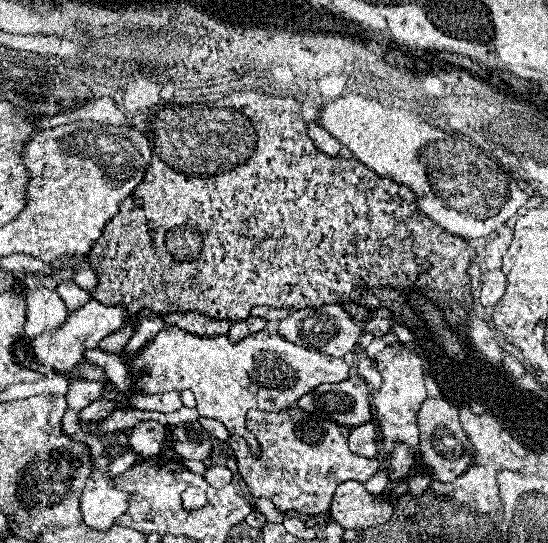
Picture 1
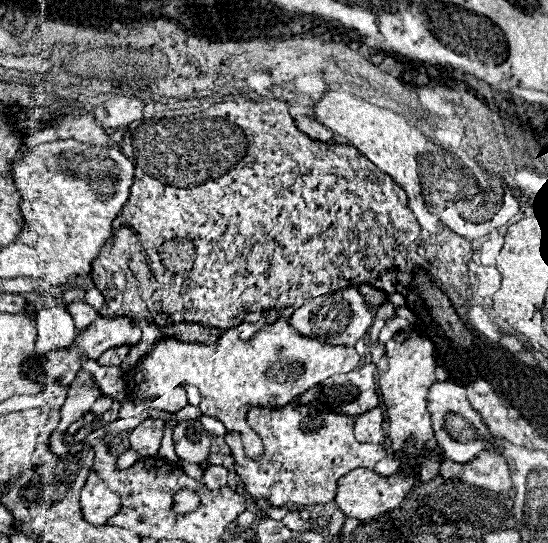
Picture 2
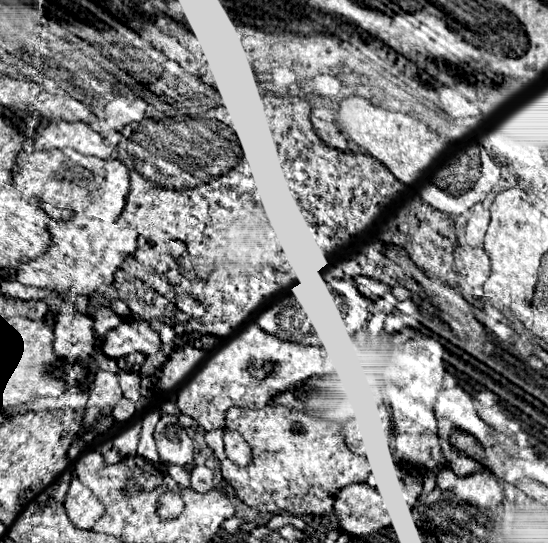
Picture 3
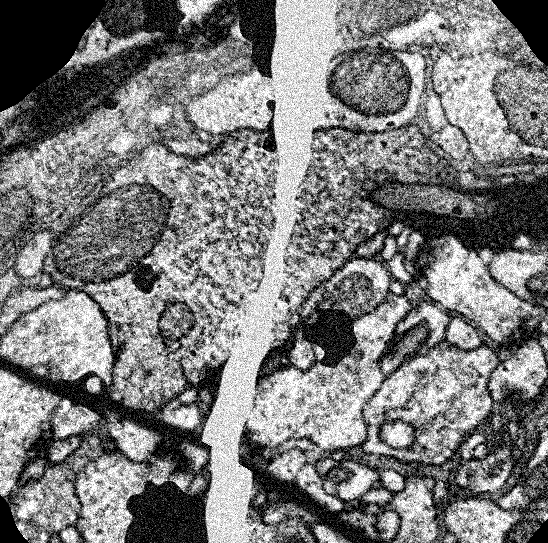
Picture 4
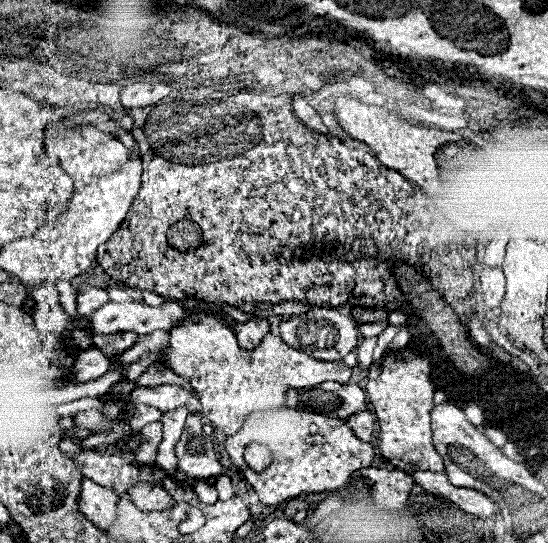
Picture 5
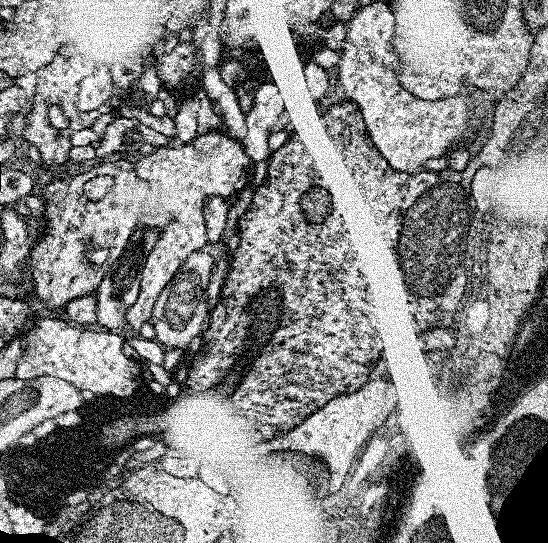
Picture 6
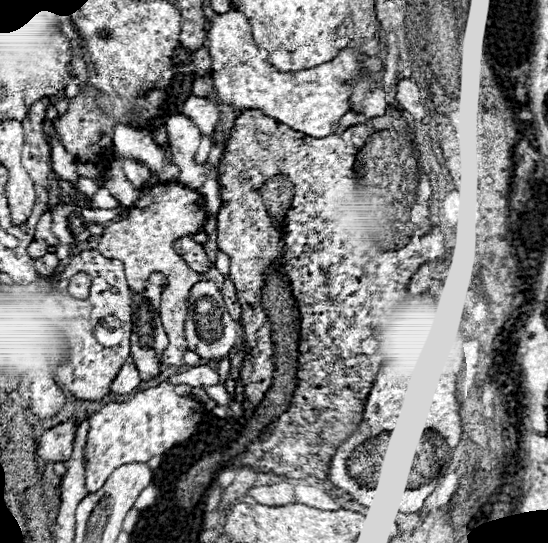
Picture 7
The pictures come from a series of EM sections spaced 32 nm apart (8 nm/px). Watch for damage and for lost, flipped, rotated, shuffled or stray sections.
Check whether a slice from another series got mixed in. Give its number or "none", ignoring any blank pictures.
none

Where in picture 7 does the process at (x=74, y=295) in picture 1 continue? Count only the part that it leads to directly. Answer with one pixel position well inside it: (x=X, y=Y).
(x=201, y=110)

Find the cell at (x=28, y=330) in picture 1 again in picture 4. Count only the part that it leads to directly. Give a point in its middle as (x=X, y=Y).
(x=139, y=440)

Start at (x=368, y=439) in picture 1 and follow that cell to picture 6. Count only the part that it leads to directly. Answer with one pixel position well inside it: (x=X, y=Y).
(x=84, y=311)

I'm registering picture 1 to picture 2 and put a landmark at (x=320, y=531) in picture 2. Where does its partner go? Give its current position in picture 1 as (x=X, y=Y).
(x=319, y=539)

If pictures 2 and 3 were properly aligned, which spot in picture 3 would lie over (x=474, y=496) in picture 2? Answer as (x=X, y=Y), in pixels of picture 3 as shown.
(x=467, y=510)

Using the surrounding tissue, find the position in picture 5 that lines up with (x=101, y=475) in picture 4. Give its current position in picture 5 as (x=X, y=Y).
(x=2, y=318)

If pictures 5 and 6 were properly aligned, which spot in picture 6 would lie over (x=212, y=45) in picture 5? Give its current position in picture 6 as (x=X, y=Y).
(x=522, y=264)

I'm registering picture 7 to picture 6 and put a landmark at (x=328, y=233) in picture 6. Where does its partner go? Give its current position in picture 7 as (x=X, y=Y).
(x=300, y=209)

